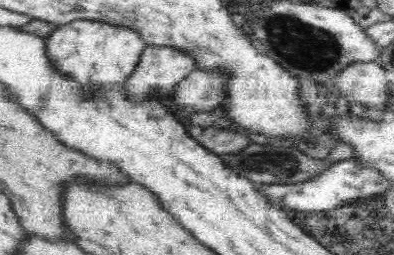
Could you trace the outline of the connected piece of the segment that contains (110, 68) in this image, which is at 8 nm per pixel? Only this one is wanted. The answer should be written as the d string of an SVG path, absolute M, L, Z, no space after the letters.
M78 19L59 25L47 37L48 53L52 57L55 66L65 74L69 74L77 82L84 83L86 89L95 89L106 83L123 82L128 80L130 74L137 69L141 54L148 48L148 43L144 42L140 35L129 28L120 28L114 23L102 22L101 19Z

